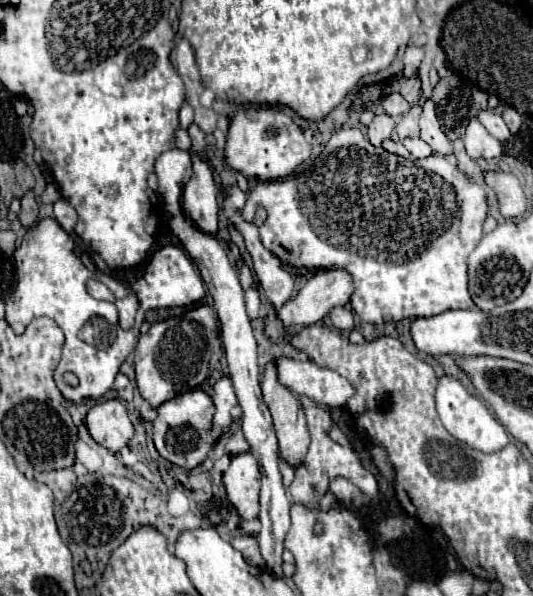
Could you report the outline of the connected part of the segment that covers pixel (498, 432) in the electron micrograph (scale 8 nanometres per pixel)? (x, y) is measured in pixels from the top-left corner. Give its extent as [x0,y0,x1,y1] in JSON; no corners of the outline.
[436,373,510,453]

